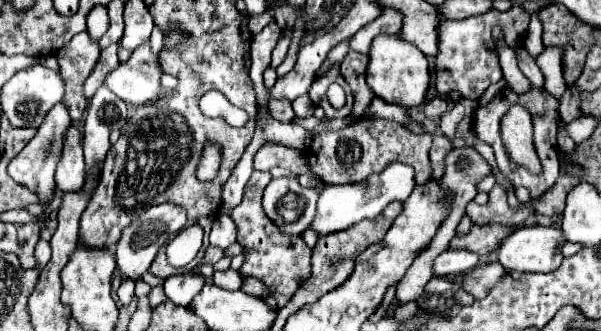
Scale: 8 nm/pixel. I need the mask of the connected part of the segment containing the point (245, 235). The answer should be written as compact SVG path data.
M254 171L244 189L240 205L232 209L230 217L238 227L238 243L244 247L246 255L246 261L240 267L240 275L252 275L264 281L274 291L272 297L266 297L264 301L268 301L268 305L272 305L274 309L282 309L290 301L292 293L296 293L298 281L302 277L308 277L310 273L310 247L304 243L302 237L284 237L262 211L262 191L270 183L270 179L272 179L270 173Z

